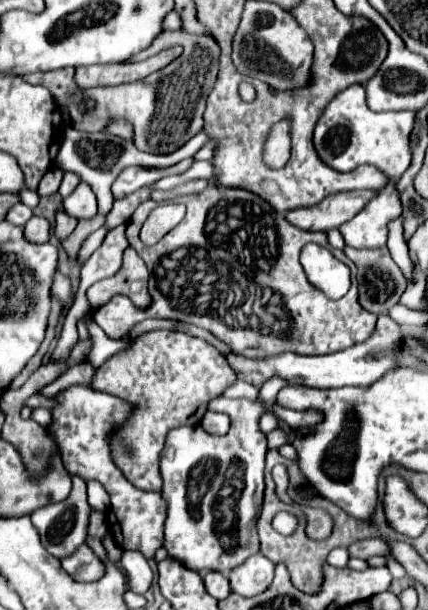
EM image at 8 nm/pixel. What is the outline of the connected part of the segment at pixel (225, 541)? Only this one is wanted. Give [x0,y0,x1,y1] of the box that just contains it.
[159,395,321,571]

